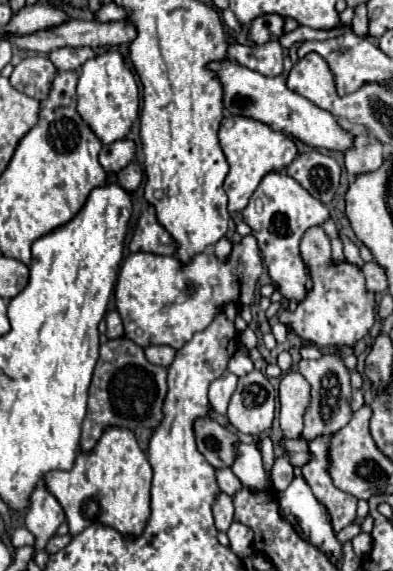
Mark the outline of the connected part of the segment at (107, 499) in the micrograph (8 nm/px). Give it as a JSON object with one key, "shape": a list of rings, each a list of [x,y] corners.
{"shape":[[[108,427],[90,453],[78,453],[70,471],[46,473],[44,485],[62,505],[70,535],[92,523],[114,527],[124,535],[140,535],[150,517],[152,467],[130,429]]]}

